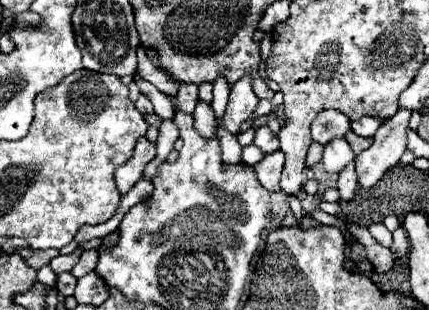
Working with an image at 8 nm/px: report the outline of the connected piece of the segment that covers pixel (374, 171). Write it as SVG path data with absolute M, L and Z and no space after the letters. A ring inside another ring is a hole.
M398 110L378 134L374 134L374 142L368 150L356 156L356 176L360 188L372 188L386 174L386 170L394 168L400 156L406 152L406 130L412 110Z

